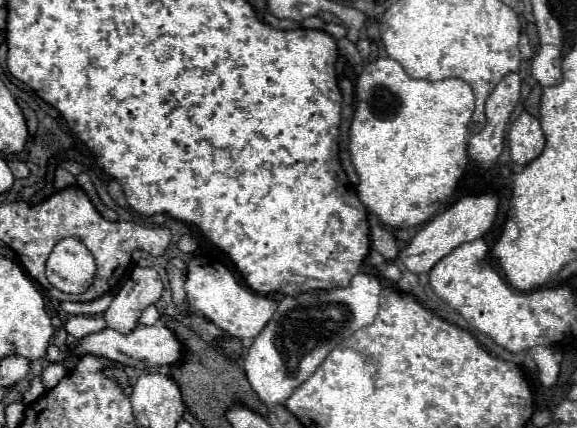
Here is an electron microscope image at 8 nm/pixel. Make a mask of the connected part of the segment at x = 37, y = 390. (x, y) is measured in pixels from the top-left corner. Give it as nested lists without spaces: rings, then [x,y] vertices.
[[[33,378],[33,380],[31,380],[31,388],[29,388],[29,390],[25,392],[25,396],[23,396],[25,406],[33,404],[35,400],[39,400],[43,394],[45,394],[45,386],[43,386],[41,378]]]

